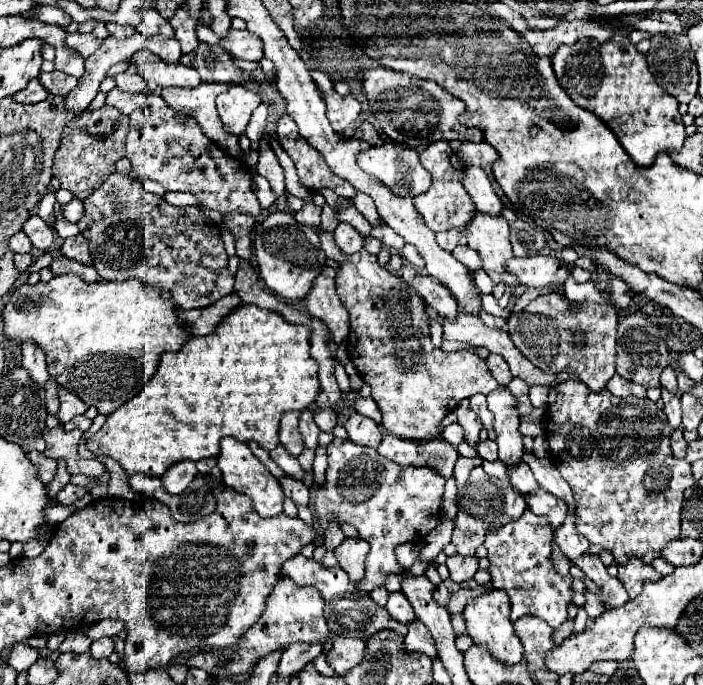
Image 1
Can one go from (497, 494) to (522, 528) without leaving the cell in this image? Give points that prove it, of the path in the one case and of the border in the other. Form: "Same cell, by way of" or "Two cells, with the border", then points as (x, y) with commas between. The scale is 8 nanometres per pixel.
Two cells, with the border (483, 545), (486, 532), (497, 530), (510, 522), (514, 522), (514, 520), (518, 520), (529, 509)

